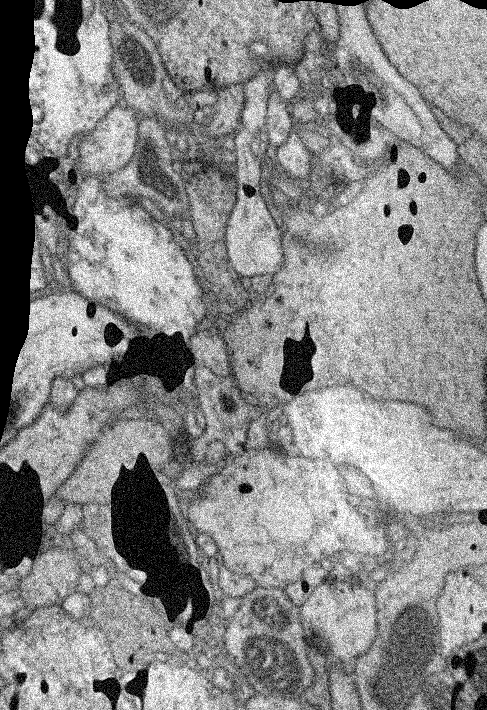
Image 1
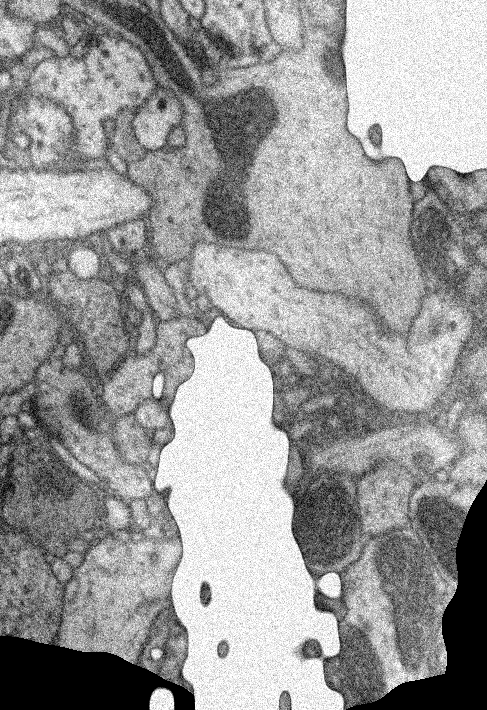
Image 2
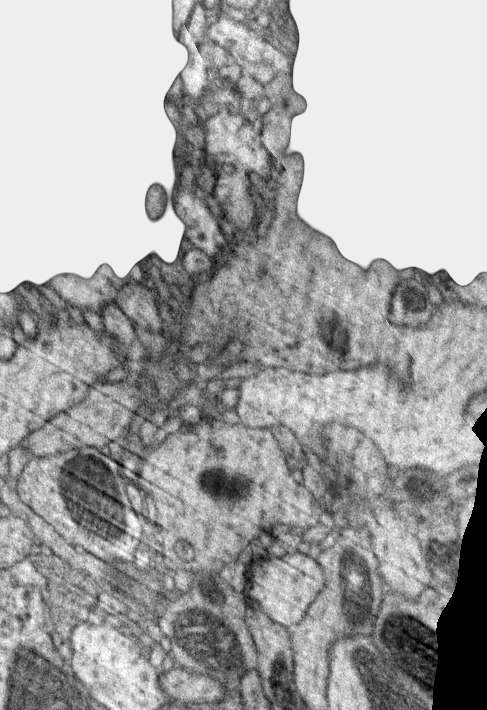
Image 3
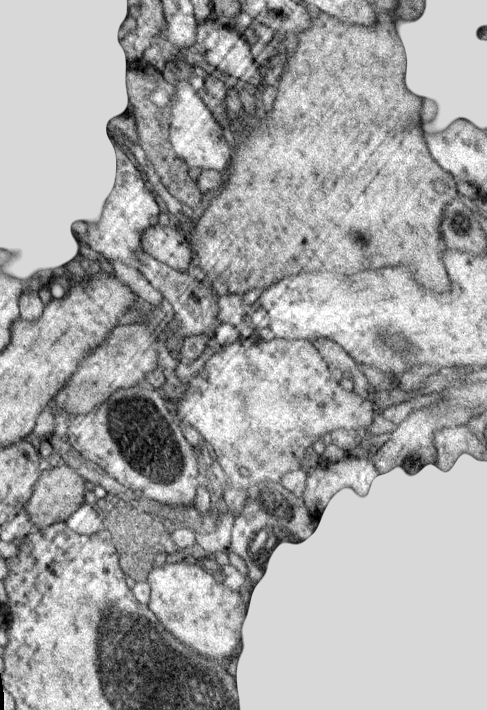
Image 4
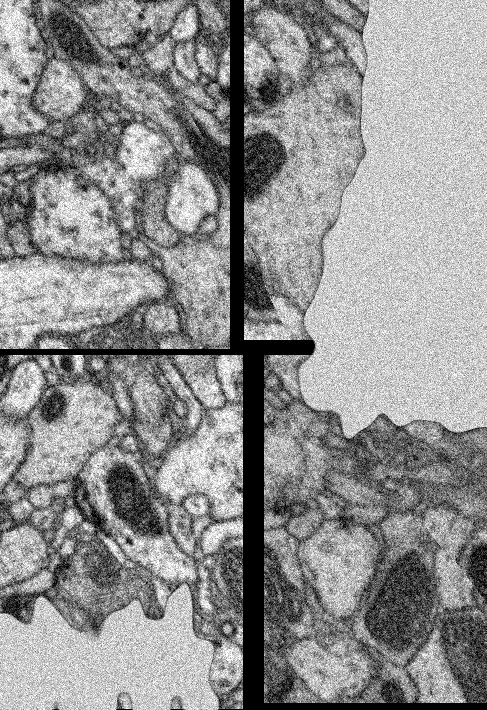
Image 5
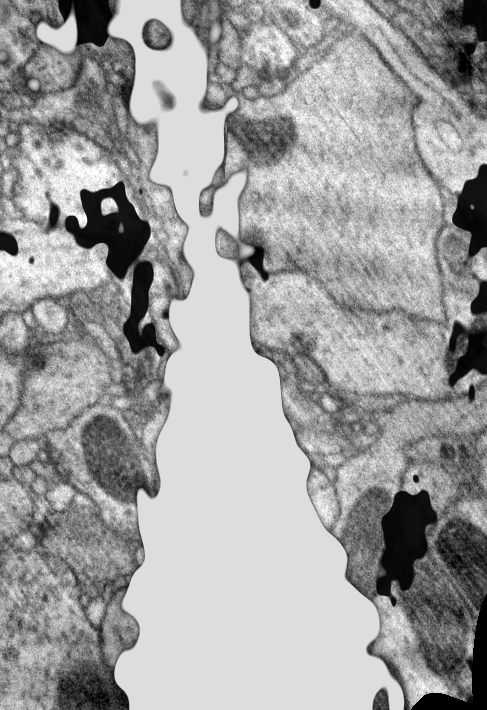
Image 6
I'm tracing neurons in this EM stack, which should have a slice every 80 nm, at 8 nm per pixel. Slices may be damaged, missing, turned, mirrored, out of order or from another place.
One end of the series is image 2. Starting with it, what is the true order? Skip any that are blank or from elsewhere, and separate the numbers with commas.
2, 5, 6, 1, 4, 3

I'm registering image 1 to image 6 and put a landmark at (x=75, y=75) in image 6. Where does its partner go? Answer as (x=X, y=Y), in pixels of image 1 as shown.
(x=140, y=150)

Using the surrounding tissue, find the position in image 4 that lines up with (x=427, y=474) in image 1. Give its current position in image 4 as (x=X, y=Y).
(x=402, y=339)

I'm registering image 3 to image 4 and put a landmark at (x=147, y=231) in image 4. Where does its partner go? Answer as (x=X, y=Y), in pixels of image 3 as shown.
(x=127, y=296)

